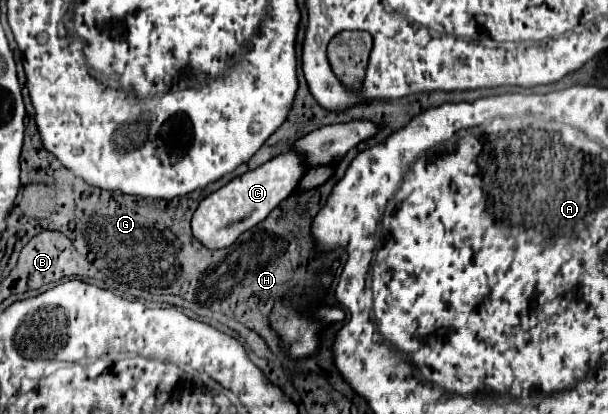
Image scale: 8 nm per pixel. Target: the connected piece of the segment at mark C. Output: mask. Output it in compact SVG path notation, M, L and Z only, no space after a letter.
M287 151L283 155L277 155L275 159L263 163L261 167L235 177L227 185L223 185L219 191L205 197L197 211L193 213L191 227L197 241L201 241L207 249L225 249L237 241L237 237L257 223L261 219L267 219L267 215L291 193L295 191L299 179L303 177L305 167L301 157L295 151Z

